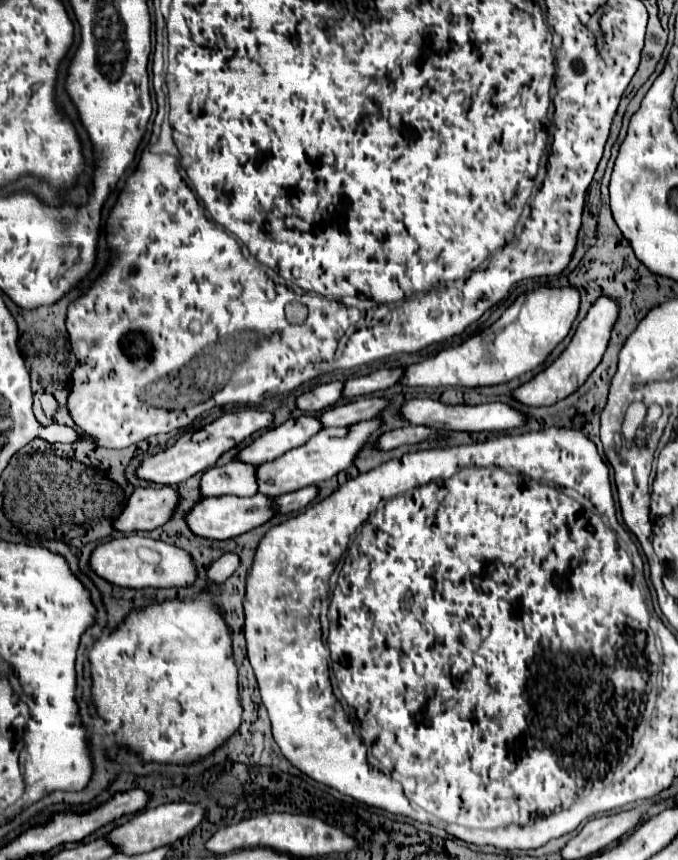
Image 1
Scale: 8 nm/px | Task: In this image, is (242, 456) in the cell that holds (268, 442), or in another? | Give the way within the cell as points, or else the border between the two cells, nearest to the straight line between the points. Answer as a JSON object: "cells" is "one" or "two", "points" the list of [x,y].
{"cells":"one","points":[[255,454]]}

